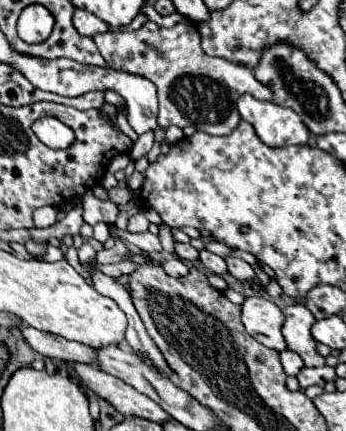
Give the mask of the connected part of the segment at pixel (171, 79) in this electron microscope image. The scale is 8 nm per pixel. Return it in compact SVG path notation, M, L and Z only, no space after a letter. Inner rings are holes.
M147 21L137 31L99 33L93 41L111 69L141 75L155 83L159 127L195 127L209 135L227 135L241 121L239 111L235 109L239 95L249 93L255 99L271 99L271 89L259 83L251 69L235 65L223 57L207 57L199 45L197 25L191 21L177 23L171 29Z

